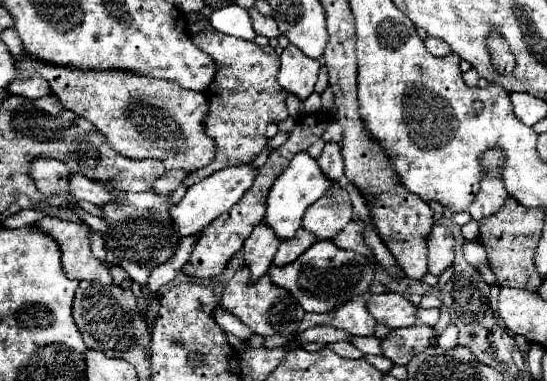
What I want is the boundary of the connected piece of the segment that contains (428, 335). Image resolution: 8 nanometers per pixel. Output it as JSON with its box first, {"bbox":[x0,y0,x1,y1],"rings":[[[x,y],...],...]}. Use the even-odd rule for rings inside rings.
{"bbox":[383,325,435,365],"rings":[[[411,325],[405,329],[393,329],[383,339],[385,357],[389,357],[395,365],[407,365],[411,355],[425,351],[435,343],[435,331],[427,325]]]}

